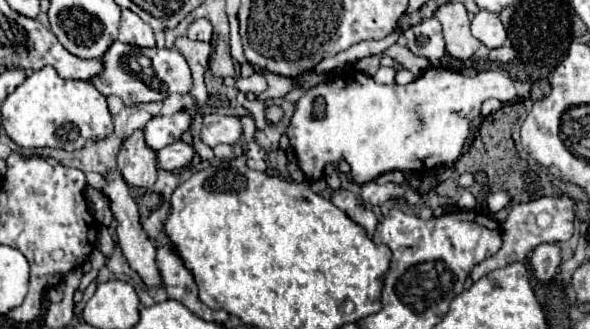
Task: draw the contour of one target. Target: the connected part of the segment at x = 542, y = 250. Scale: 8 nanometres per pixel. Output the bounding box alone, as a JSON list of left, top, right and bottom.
[531,244,561,282]

